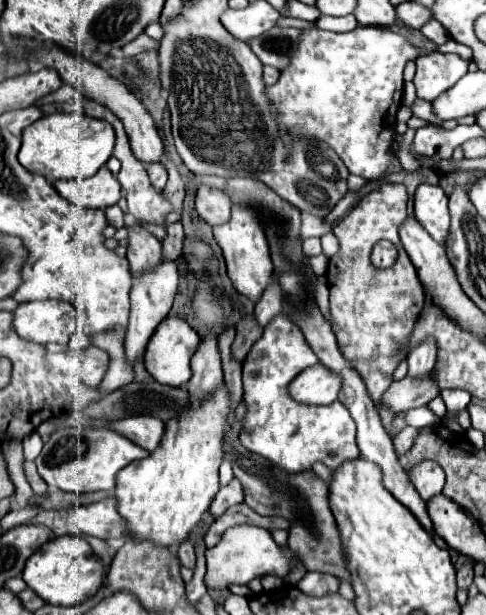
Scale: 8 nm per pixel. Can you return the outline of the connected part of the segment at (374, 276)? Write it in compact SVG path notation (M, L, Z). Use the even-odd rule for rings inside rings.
M383 183L377 191L371 191L333 227L339 251L329 259L327 267L331 327L337 337L337 345L345 359L349 359L351 367L361 375L381 423L391 437L395 415L381 407L381 397L393 383L393 371L401 361L399 351L409 343L413 325L425 305L423 285L399 241L399 227L407 217L405 209L405 185ZM379 239L389 239L399 249L399 259L391 269L375 269L369 261L371 249Z

